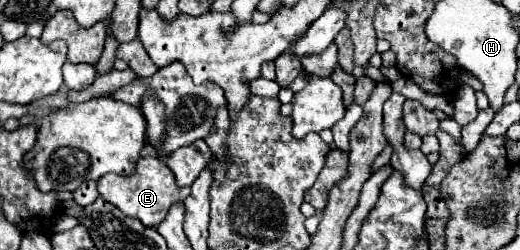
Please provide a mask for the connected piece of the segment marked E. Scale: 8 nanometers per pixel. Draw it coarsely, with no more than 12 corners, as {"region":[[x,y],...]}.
{"region":[[157,157],[131,175],[109,173],[97,191],[153,227],[189,195]]}

